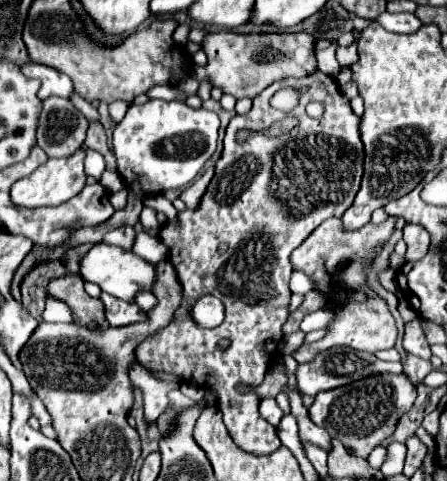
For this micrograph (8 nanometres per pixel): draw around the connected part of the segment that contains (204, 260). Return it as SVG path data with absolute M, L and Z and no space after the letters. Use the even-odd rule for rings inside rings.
M315 71L309 77L301 79L285 79L275 81L267 89L263 89L255 99L253 107L245 115L235 115L227 127L227 135L223 139L223 153L215 165L215 177L205 189L197 209L183 209L177 213L177 221L167 221L161 227L159 239L169 249L169 261L173 263L177 271L177 279L183 287L183 299L177 313L173 315L173 321L161 329L161 333L153 333L153 337L147 337L147 341L141 341L135 349L135 357L141 365L145 365L151 371L165 371L179 381L197 385L201 389L217 393L217 407L223 413L223 423L227 425L227 431L231 433L233 441L255 455L269 455L273 453L281 441L277 437L277 429L267 423L259 413L261 397L255 393L255 389L263 383L265 373L275 361L277 347L283 339L283 323L287 321L289 313L289 277L291 277L291 251L301 245L315 227L319 227L329 217L341 217L353 203L355 193L359 191L363 175L363 143L359 139L359 117L353 115L349 99L339 91L339 85L333 77L327 77L321 71ZM281 87L309 87L307 93L301 97L299 105L291 113L277 111L269 105L273 93ZM311 101L323 103L325 111L321 119L313 119L305 113L305 105ZM285 117L295 117L299 123L311 123L311 121L343 121L343 127L293 127L281 137L269 137L263 131L271 127L271 123L281 121ZM241 127L257 131L253 139L247 143L235 143L233 133ZM227 243L227 251L219 253L219 245ZM203 295L215 295L225 305L225 321L217 329L201 329L197 327L191 317L189 309L191 305L203 297ZM219 339L229 339L227 349L219 349ZM235 383L249 383L253 387L253 393L239 395L235 391Z

